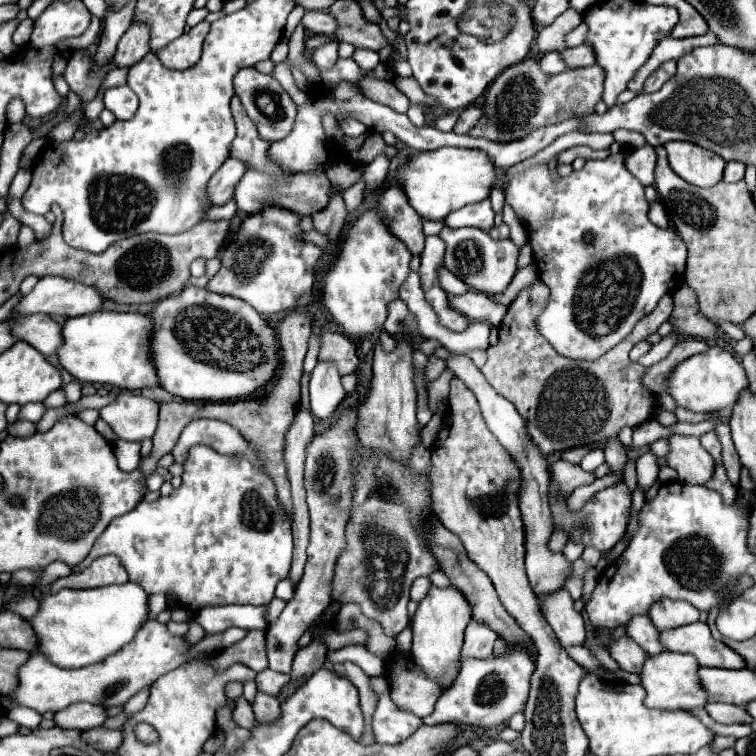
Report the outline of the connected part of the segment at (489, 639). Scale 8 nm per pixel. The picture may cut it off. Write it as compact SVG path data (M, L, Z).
M474 618L466 626L464 634L464 648L462 648L462 660L466 658L486 658L492 654L494 644L498 640L498 632L494 632L490 626L476 622Z

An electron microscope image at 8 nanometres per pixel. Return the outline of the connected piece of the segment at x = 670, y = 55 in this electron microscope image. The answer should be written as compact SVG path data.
M708 32L702 36L694 36L694 38L682 38L682 40L674 40L674 38L666 38L662 42L656 44L654 52L650 54L650 60L646 60L646 64L634 74L634 78L628 84L628 90L640 94L642 92L642 84L644 80L666 60L678 60L680 56L684 56L686 52L698 48L698 46L708 46L708 44L716 44L718 38Z

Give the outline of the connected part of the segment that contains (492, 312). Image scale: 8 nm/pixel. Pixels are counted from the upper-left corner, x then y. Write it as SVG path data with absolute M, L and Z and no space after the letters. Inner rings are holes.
M468 290L462 296L448 296L450 306L458 310L460 314L468 316L470 320L480 320L480 322L490 322L492 326L500 326L506 306L498 304L492 296Z

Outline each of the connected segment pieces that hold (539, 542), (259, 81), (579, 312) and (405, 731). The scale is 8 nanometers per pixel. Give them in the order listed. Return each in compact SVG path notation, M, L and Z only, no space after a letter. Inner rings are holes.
M450 354L446 358L446 370L450 370L456 378L460 378L476 396L482 416L486 420L486 426L490 432L498 438L498 442L518 460L522 468L522 488L520 488L520 512L524 522L524 534L526 534L526 574L532 584L532 590L540 596L546 592L554 592L564 586L564 582L572 576L572 564L564 558L562 552L552 552L548 548L550 534L554 530L552 524L552 512L548 506L548 486L550 486L550 474L548 474L548 462L542 458L538 448L530 442L530 436L526 434L526 424L516 412L514 404L510 404L506 398L498 396L490 384L486 384L486 378L482 372L472 364L472 360L464 354Z
M242 68L234 76L234 90L236 90L236 96L242 100L248 116L256 124L258 134L262 136L262 140L266 140L266 142L278 142L278 140L284 140L292 132L294 118L296 118L296 104L282 90L282 86L278 84L278 80L274 80L272 76L260 74L254 68Z
M614 154L614 156L608 156L606 160L588 160L582 170L572 172L568 178L560 178L558 182L552 182L546 164L536 166L532 170L526 170L526 172L518 174L512 180L512 184L506 190L506 200L514 208L516 216L522 218L528 224L526 226L528 228L528 238L530 238L532 248L534 248L534 260L536 260L536 266L538 266L540 280L550 288L550 304L546 306L546 310L536 320L538 322L538 330L556 348L558 354L562 354L562 356L566 356L570 360L598 360L612 346L616 346L622 338L626 338L632 332L634 324L642 316L646 316L648 312L652 312L656 308L656 304L658 304L658 300L662 296L672 294L678 288L678 280L682 280L682 276L684 276L686 244L682 242L678 232L674 232L672 228L662 230L662 228L658 228L656 224L652 224L648 220L648 202L644 198L644 186L624 166L624 154Z
M370 678L374 692L378 692L378 706L374 712L372 730L376 742L380 744L398 744L414 734L422 726L422 718L412 712L400 710L388 696L388 684L382 678Z

